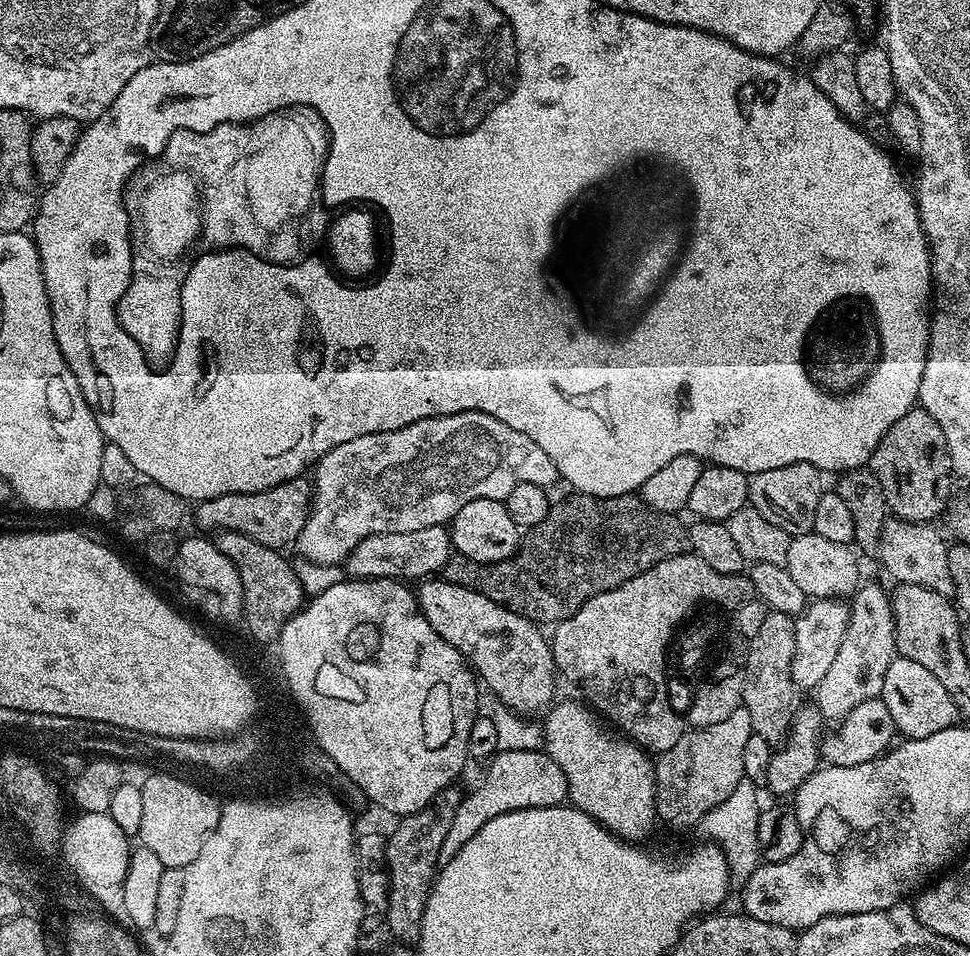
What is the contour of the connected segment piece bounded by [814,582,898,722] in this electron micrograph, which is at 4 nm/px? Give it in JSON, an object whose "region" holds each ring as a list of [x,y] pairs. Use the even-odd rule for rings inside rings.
{"region":[[[861,583],[850,600],[846,638],[842,638],[834,663],[814,689],[814,703],[821,717],[825,721],[839,722],[854,710],[854,706],[858,706],[858,702],[877,699],[886,678],[886,666],[890,666],[897,655],[896,615],[889,589]]]}

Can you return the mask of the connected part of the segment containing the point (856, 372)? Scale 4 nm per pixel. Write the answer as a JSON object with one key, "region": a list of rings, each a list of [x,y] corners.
{"region":[[[848,292],[848,296],[832,296],[816,316],[812,316],[812,324],[804,328],[804,336],[800,336],[800,368],[804,368],[804,376],[808,376],[808,384],[816,388],[816,392],[824,392],[824,396],[832,396],[832,400],[848,400],[848,396],[856,396],[860,388],[868,388],[868,380],[876,376],[876,368],[880,368],[880,360],[884,360],[884,336],[880,336],[880,316],[876,316],[876,304],[864,296],[864,292]]]}

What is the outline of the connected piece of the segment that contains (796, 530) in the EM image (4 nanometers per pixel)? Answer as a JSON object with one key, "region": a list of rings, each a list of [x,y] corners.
{"region":[[[798,462],[790,466],[778,466],[774,470],[762,470],[755,473],[748,482],[748,504],[762,514],[762,518],[774,522],[774,526],[782,526],[794,536],[811,532],[814,526],[814,513],[818,501],[826,491],[825,473],[812,464]]]}

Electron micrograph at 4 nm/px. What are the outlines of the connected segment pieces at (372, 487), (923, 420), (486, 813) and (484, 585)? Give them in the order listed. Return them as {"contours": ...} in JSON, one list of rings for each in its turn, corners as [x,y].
{"contours":[[[[463,412],[422,418],[422,422],[402,426],[402,430],[362,434],[362,438],[342,442],[342,446],[334,446],[334,450],[316,461],[310,479],[312,508],[295,547],[300,548],[299,555],[303,559],[315,564],[343,565],[362,538],[383,532],[426,530],[426,526],[435,524],[447,525],[458,510],[462,510],[466,502],[474,502],[474,498],[507,501],[510,490],[522,482],[548,490],[558,480],[558,473],[554,462],[550,462],[534,438],[518,434],[518,430],[506,426],[506,422],[498,422],[498,418],[490,418],[490,414]]],[[[917,406],[904,416],[896,417],[894,426],[890,426],[882,442],[878,442],[870,461],[870,467],[878,478],[878,482],[882,482],[884,501],[888,504],[893,517],[919,524],[932,524],[943,512],[945,515],[953,499],[951,498],[952,480],[954,481],[952,459],[948,453],[946,438],[942,434],[942,426],[938,426],[938,422],[934,422],[934,418],[930,418],[930,414],[926,414],[924,408]]],[[[541,749],[499,751],[489,761],[487,768],[484,782],[468,796],[463,795],[459,806],[453,809],[450,826],[439,851],[440,867],[448,865],[451,858],[454,858],[462,846],[490,819],[514,810],[555,808],[567,801],[566,774],[550,758],[547,751]]],[[[568,495],[572,496],[566,497],[561,504],[553,503],[549,507],[546,518],[542,518],[538,526],[527,529],[520,547],[510,558],[487,564],[453,554],[443,566],[442,579],[454,586],[466,586],[466,590],[478,590],[478,594],[486,594],[490,602],[506,606],[537,626],[555,626],[574,615],[590,598],[606,594],[606,590],[614,590],[614,586],[622,586],[622,582],[630,582],[630,578],[638,578],[638,574],[650,570],[666,558],[683,556],[689,551],[688,534],[685,525],[680,525],[681,517],[646,506],[639,495]]]]}

